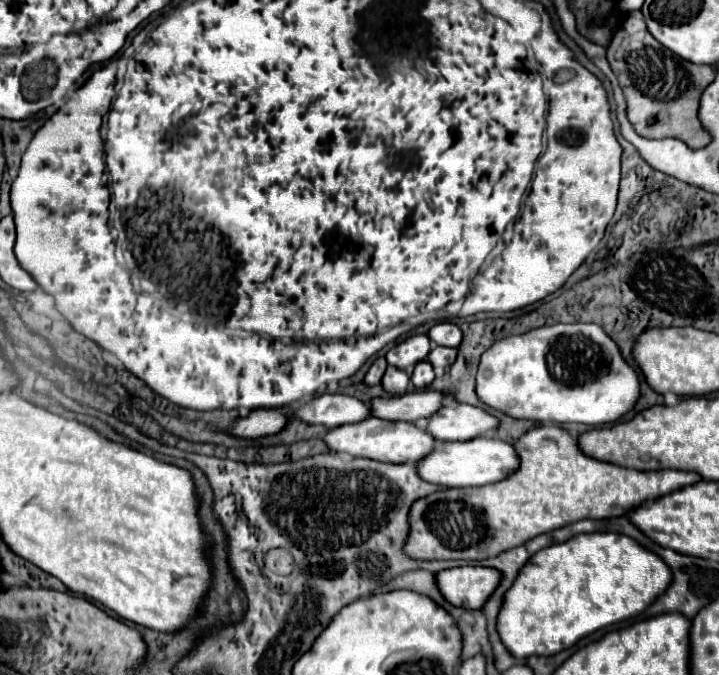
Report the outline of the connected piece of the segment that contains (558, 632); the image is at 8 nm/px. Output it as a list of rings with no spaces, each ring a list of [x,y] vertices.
[[[596,532],[596,534],[578,534],[562,544],[548,546],[534,554],[528,560],[528,566],[520,570],[516,586],[504,596],[504,610],[500,610],[498,630],[506,648],[518,656],[552,656],[570,646],[580,638],[606,628],[610,624],[628,620],[644,612],[656,596],[660,596],[672,584],[672,570],[658,558],[658,554],[646,550],[636,540],[614,534],[614,532]]]

